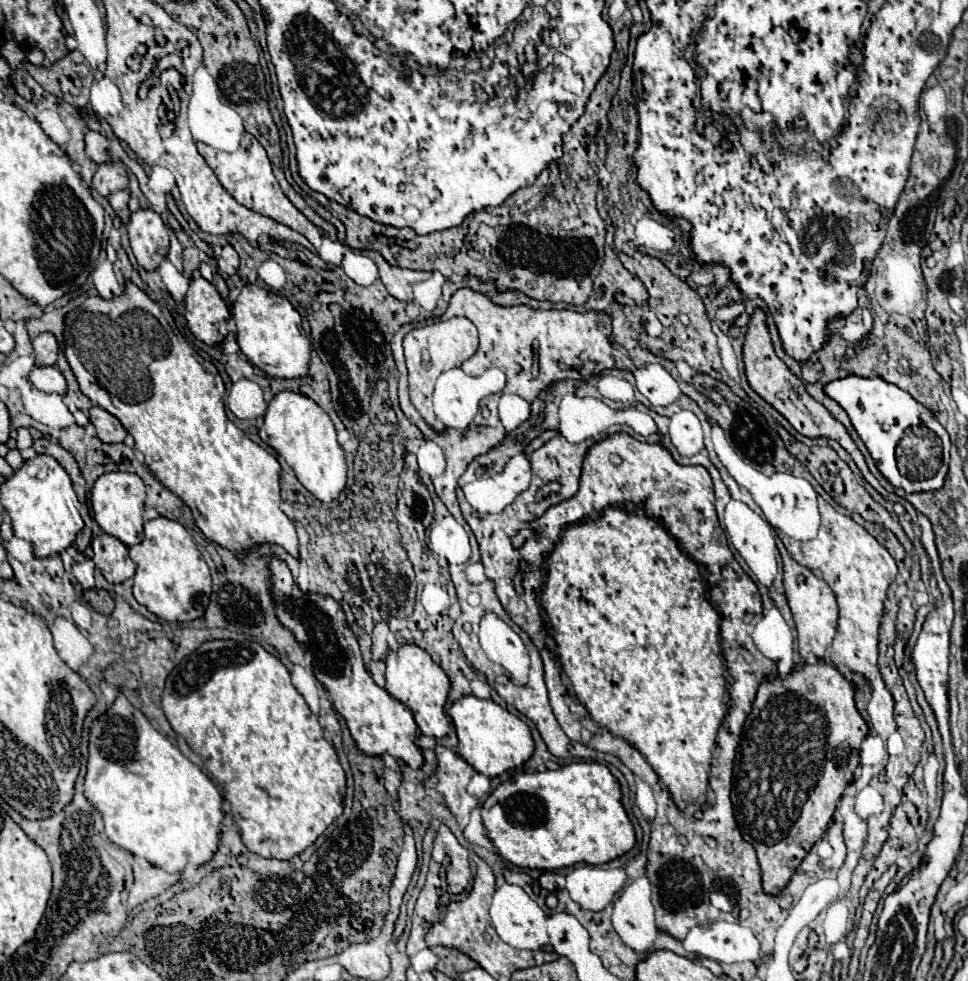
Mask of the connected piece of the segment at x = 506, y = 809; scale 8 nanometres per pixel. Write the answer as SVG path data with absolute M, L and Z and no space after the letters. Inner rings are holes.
M569 763L555 771L517 773L509 781L503 781L483 803L481 817L489 839L495 843L503 859L523 869L557 871L579 863L603 865L611 859L623 857L635 847L635 827L629 821L621 799L619 781L605 765Z

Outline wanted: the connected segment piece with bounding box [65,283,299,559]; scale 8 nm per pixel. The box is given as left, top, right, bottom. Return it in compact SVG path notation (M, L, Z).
M131 283L127 291L121 297L113 297L113 301L89 297L77 311L67 315L65 357L83 395L121 421L129 435L133 435L135 449L143 453L149 471L191 509L197 527L209 541L229 549L239 559L265 543L281 545L291 557L299 559L297 527L279 507L279 461L227 419L221 375L213 363L205 361L183 339L165 307L151 301Z

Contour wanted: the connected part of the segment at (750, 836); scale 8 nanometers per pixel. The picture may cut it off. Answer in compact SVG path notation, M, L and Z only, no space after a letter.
M823 661L795 669L787 679L769 677L759 685L735 755L731 801L743 839L757 851L767 895L779 895L789 885L805 855L823 837L837 801L853 781L853 773L859 767L859 747L869 731L855 709L853 695L853 683Z

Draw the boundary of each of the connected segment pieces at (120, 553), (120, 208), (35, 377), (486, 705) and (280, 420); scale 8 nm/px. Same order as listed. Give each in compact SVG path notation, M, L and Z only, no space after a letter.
M101 535L95 537L91 541L91 549L93 549L93 561L99 567L99 571L105 575L105 579L109 583L123 583L125 579L131 579L135 575L135 563L129 557L129 549L113 535Z
M123 189L123 191L117 191L117 193L111 193L111 195L107 197L109 205L111 205L113 211L123 219L123 223L127 223L127 221L129 221L129 215L131 215L131 211L129 211L129 199L131 199L129 189Z
M33 365L29 373L29 381L41 393L57 393L61 397L67 395L67 381L63 373L59 371L59 367L55 365L47 365L47 367Z
M467 695L451 705L449 715L457 731L459 755L487 777L499 777L505 771L519 769L531 759L535 751L535 743L527 723L523 723L517 715L511 715L507 709L491 699L477 699L473 695Z
M293 391L277 393L267 407L265 423L259 429L259 437L287 461L287 465L295 471L299 483L319 501L329 503L345 489L345 453L337 443L337 433L329 415L313 399Z

